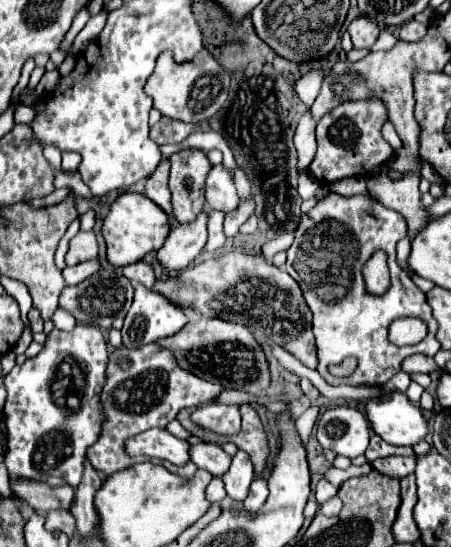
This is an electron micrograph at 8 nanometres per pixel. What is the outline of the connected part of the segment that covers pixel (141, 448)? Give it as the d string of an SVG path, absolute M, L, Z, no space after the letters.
M148 429L126 441L128 455L146 455L152 459L162 459L170 461L176 467L182 467L190 461L188 449L188 441L170 435L166 429Z

